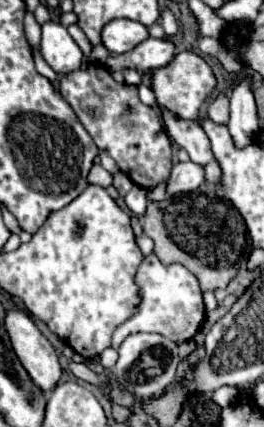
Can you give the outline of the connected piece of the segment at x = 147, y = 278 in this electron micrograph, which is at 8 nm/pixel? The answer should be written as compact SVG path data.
M151 254L141 262L135 274L135 284L139 286L139 294L141 294L137 312L115 328L113 344L111 344L113 348L119 348L121 342L135 332L157 332L161 336L167 336L169 340L175 340L175 344L187 342L197 334L199 326L205 320L205 306L203 306L199 282L187 268L183 268L181 264L165 266L159 262L155 254Z

